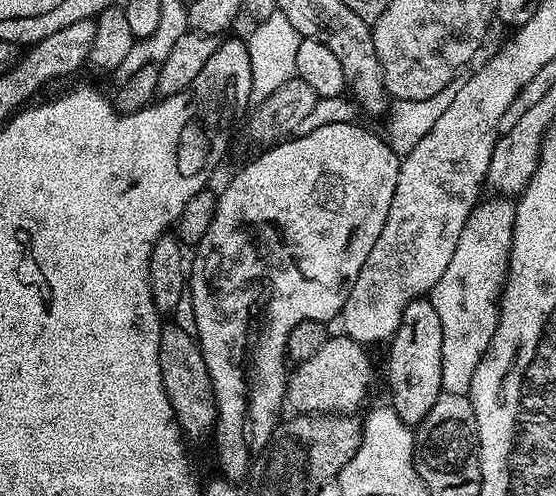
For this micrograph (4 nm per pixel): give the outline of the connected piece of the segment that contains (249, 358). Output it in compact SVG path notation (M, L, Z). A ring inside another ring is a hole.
M322 123L319 127L311 129L307 135L303 133L295 134L293 137L287 137L277 145L270 145L265 148L263 155L258 155L223 191L218 195L218 204L216 205L216 217L212 221L212 229L208 229L208 233L203 237L201 243L196 248L196 254L192 259L192 274L188 279L188 303L194 306L194 323L198 326L196 330L196 338L199 347L202 348L202 356L204 357L204 365L208 365L208 373L212 377L212 385L214 386L214 401L218 404L218 421L216 424L216 436L218 435L218 463L226 471L235 471L236 474L245 476L253 467L256 456L266 447L266 442L270 439L271 433L280 422L280 416L284 411L284 400L286 398L286 381L288 378L288 360L286 358L286 342L288 341L288 333L292 333L292 329L296 329L296 325L300 325L304 321L316 321L317 323L329 324L330 319L337 320L342 314L344 305L348 301L348 293L352 293L352 285L356 285L356 277L360 277L360 269L364 269L364 261L368 261L368 253L372 253L372 245L376 245L376 237L380 237L380 229L384 229L384 221L388 221L388 205L392 205L392 193L396 193L396 177L398 176L398 165L400 157L395 153L385 138L381 134L373 135L366 127L357 127L354 123Z

